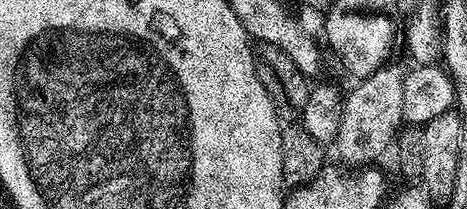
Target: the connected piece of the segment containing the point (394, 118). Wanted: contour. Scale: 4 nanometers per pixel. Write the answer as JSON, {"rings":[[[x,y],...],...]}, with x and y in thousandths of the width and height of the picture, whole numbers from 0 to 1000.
{"rings":[[[848,297],[822,306],[803,354],[767,378],[737,464],[730,526],[730,598],[717,675],[717,708],[730,722],[728,761],[747,794],[790,794],[844,703],[850,636],[863,608],[863,402],[869,330]]]}

